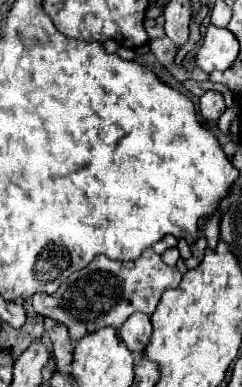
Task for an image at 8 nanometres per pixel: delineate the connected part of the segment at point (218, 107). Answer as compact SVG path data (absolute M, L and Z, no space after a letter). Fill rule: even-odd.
M206 91L200 97L200 113L206 121L218 121L220 115L226 111L224 95L218 91Z

